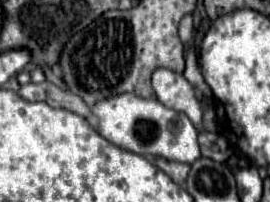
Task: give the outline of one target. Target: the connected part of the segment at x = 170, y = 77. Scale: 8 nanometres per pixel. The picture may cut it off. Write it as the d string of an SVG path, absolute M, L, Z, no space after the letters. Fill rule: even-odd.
M158 68L152 74L154 94L164 106L172 106L172 110L180 110L192 118L192 124L202 130L202 102L196 96L194 86L182 76L166 68Z

